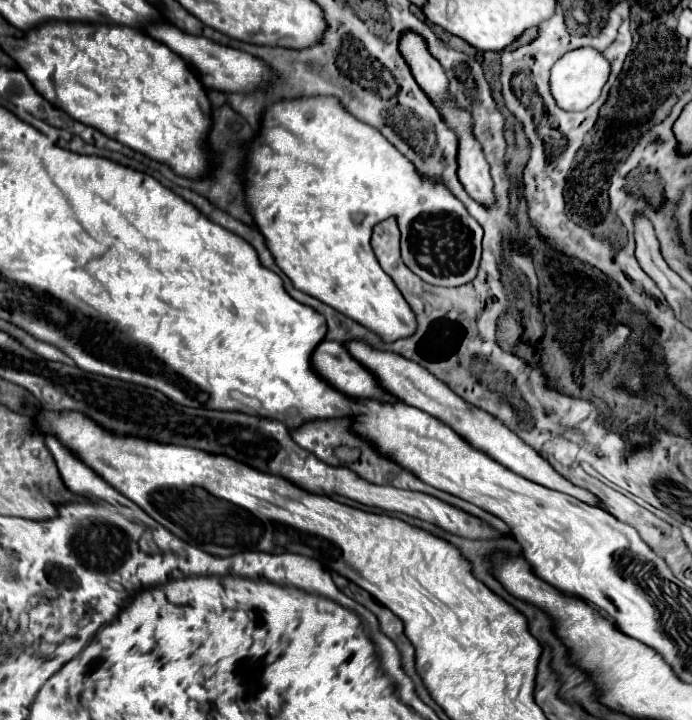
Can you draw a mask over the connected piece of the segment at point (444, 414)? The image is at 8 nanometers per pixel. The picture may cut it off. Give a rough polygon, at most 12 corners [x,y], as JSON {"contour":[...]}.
{"contour":[[364,340],[344,346],[400,402],[442,420],[508,470],[590,506],[498,418],[428,370]]}

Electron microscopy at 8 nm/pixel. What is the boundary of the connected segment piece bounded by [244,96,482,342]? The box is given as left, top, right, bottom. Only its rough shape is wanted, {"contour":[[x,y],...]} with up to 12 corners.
{"contour":[[338,98],[264,110],[246,208],[292,284],[384,342],[374,224],[422,280],[476,278],[482,228]]}

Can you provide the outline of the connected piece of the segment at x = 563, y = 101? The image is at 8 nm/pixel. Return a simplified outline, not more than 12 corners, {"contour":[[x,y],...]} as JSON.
{"contour":[[594,48],[566,52],[550,74],[556,104],[586,110],[610,74]]}

